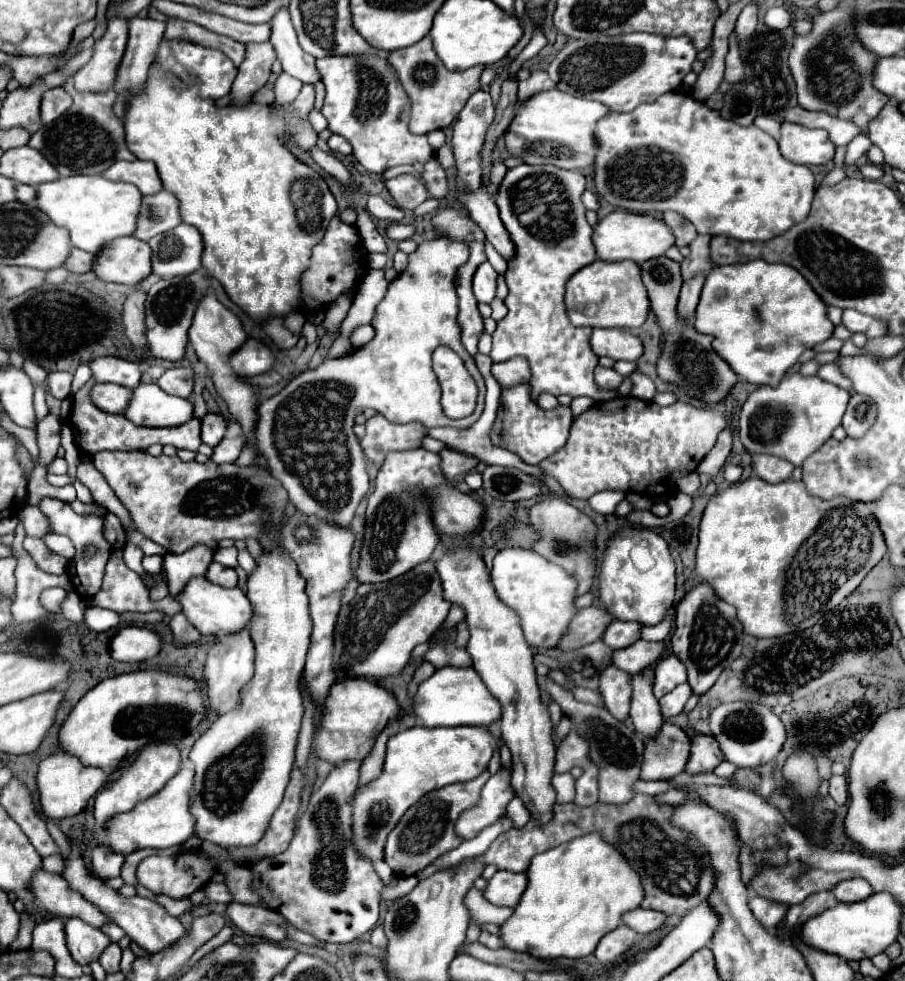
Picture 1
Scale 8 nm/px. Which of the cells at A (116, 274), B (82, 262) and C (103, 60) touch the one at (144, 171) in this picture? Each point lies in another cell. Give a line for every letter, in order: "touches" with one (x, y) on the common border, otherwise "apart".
A: apart
B: apart
C: apart

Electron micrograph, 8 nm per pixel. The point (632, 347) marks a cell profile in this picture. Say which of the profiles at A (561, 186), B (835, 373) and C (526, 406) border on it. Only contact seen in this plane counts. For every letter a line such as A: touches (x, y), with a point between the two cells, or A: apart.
A: touches (590, 345)
B: apart
C: apart

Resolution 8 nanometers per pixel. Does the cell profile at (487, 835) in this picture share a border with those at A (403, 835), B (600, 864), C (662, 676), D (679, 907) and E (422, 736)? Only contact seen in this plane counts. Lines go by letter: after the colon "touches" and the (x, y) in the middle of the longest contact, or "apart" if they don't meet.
A: touches (446, 852)
B: apart
C: apart
D: touches (492, 843)
E: apart

